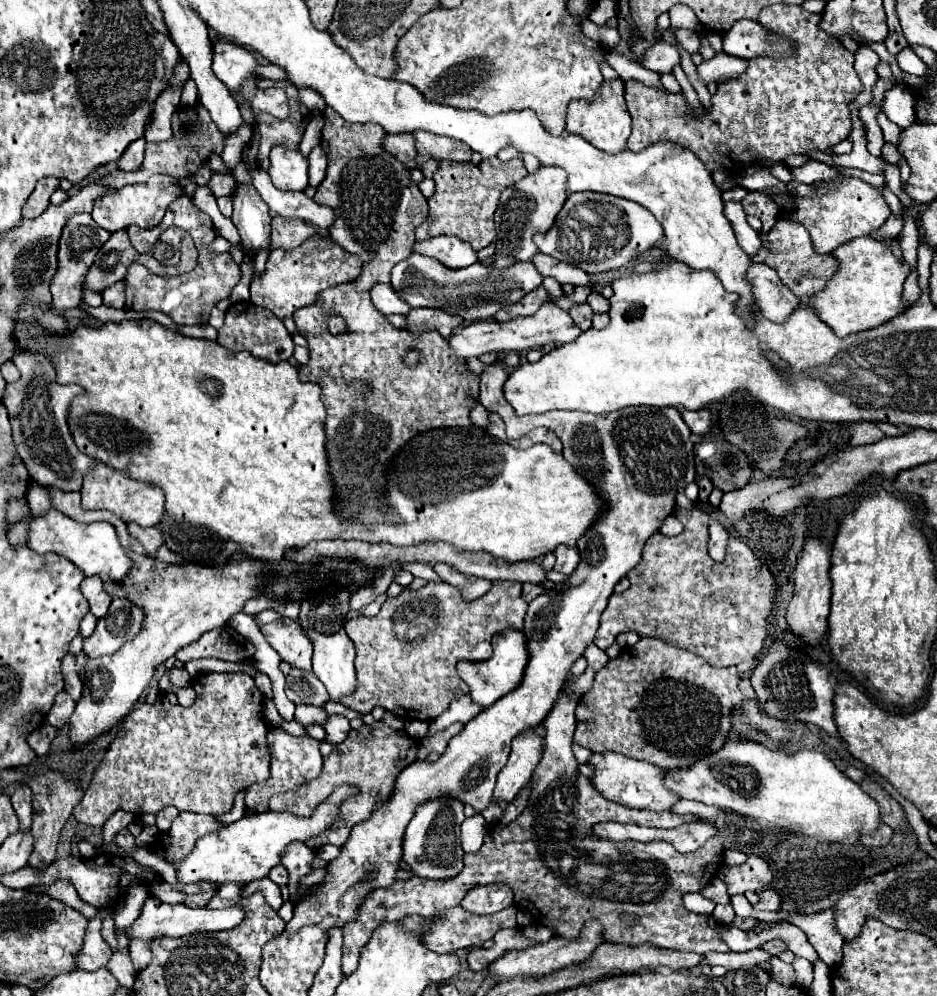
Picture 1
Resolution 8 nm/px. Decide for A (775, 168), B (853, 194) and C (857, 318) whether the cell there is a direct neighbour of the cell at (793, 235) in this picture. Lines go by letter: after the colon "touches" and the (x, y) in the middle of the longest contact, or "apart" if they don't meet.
A: apart
B: touches (808, 233)
C: touches (828, 280)

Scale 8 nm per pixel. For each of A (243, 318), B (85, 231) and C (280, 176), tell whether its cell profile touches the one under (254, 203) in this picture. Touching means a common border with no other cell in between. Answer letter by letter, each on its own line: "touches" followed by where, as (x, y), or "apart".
A: apart
B: apart
C: apart

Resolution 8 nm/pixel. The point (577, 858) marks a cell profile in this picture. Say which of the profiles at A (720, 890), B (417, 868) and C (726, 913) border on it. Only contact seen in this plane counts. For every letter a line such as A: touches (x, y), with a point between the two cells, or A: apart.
A: touches (708, 883)
B: touches (443, 879)
C: touches (716, 920)

